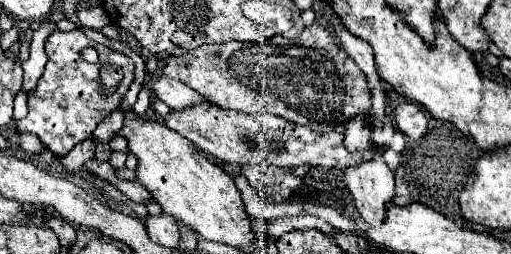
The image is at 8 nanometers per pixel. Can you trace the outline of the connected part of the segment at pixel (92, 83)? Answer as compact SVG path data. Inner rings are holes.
M80 29L74 31L54 31L46 39L46 71L40 77L38 85L28 93L28 115L16 123L18 133L34 133L42 139L46 149L50 149L54 155L64 157L72 151L76 143L82 143L84 139L92 139L92 131L96 125L112 111L118 109L124 93L128 91L130 83L134 81L134 61L126 57L124 53L118 53L106 45L100 45L92 39L88 39ZM86 47L94 47L98 51L98 61L88 63L82 59L80 51ZM114 63L120 65L124 71L124 79L118 87L118 91L110 97L104 97L100 93L100 81L98 71L102 65Z

